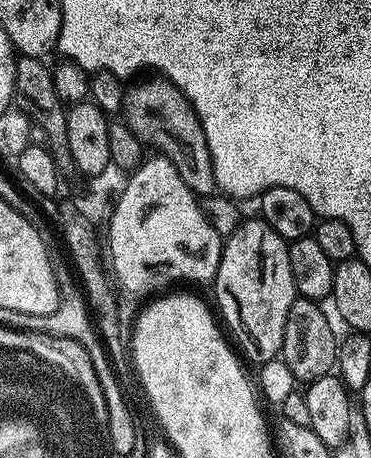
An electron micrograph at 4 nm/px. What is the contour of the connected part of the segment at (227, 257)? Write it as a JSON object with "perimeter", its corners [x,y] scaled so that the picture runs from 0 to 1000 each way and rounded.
{"perimeter":[[[706,474],[658,476],[644,498],[609,515],[574,624],[577,668],[628,740],[633,729],[631,747],[650,766],[655,755],[652,773],[666,773],[687,797],[744,782],[763,764],[779,666],[801,651],[790,587],[779,587],[776,524],[752,515]]]}

